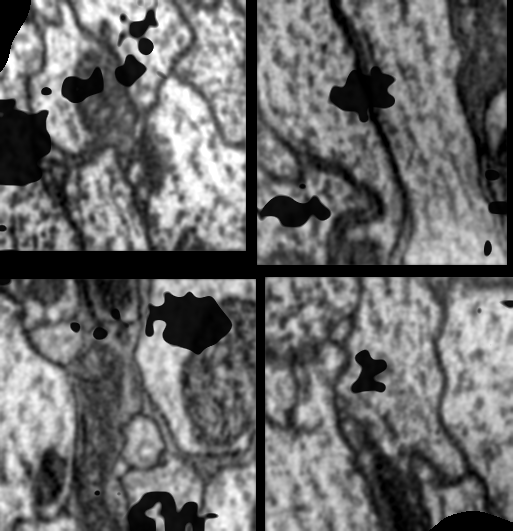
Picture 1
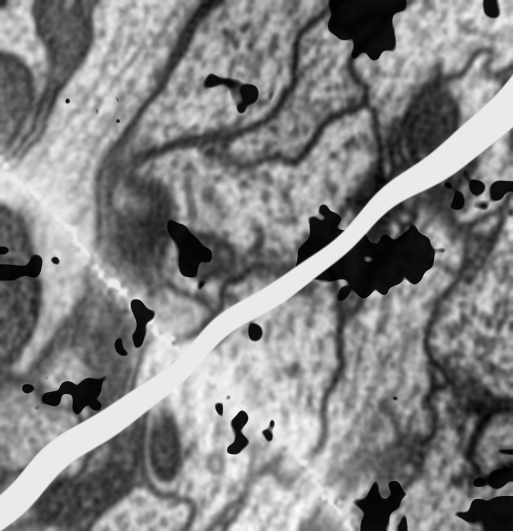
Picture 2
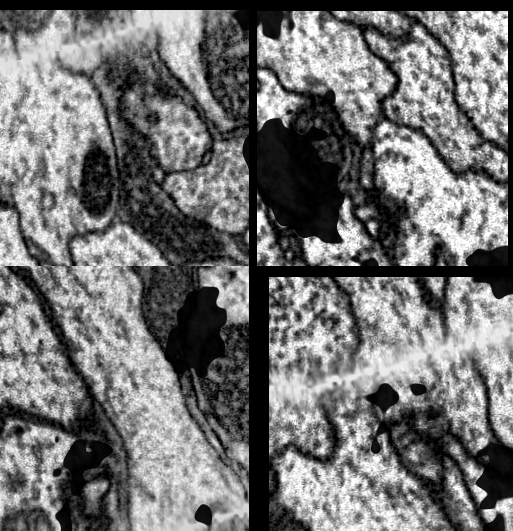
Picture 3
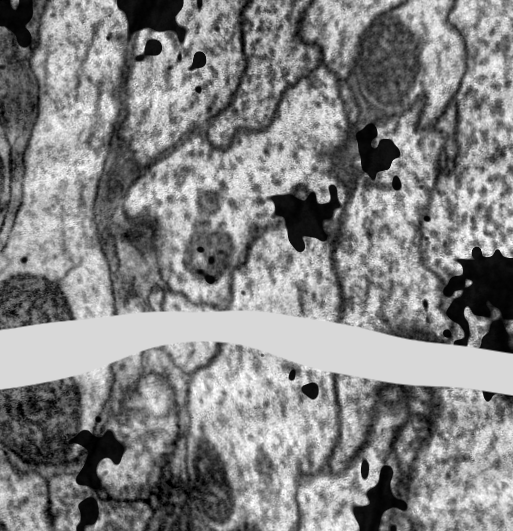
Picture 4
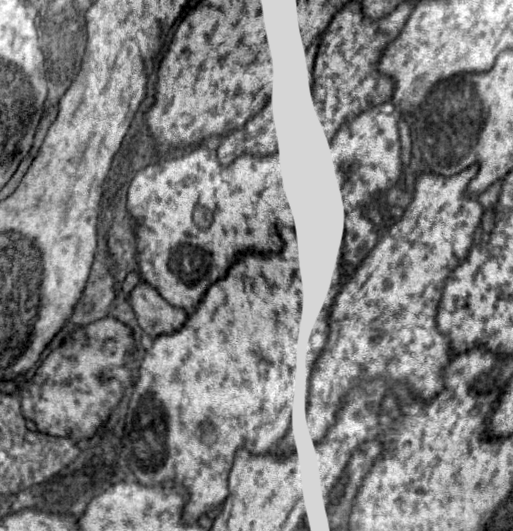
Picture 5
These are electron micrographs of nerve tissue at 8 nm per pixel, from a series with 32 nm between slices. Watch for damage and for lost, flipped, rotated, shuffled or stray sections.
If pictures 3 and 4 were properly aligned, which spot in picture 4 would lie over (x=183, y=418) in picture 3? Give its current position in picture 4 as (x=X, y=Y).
(x=29, y=202)

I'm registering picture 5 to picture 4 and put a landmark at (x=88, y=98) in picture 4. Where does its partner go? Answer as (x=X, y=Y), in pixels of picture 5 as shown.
(x=124, y=70)

